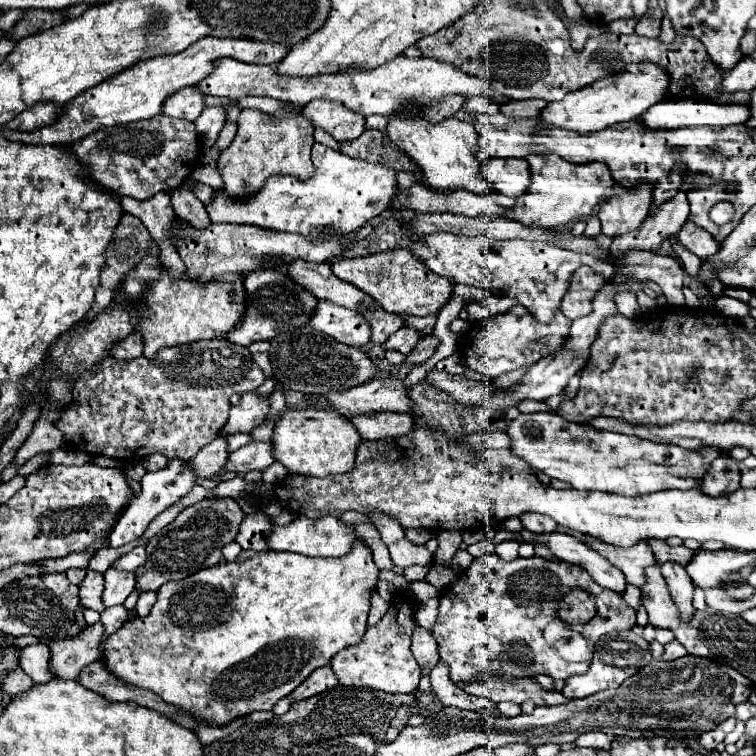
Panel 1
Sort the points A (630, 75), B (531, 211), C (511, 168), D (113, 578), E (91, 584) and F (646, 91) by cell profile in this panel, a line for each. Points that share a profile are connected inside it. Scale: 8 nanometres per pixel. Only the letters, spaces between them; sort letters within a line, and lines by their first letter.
A F
B
C
D
E

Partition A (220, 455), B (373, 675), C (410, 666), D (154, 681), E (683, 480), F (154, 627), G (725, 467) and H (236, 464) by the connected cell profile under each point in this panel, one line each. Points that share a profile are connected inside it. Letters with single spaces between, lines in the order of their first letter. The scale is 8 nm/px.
A
B C
D F
E
G
H

